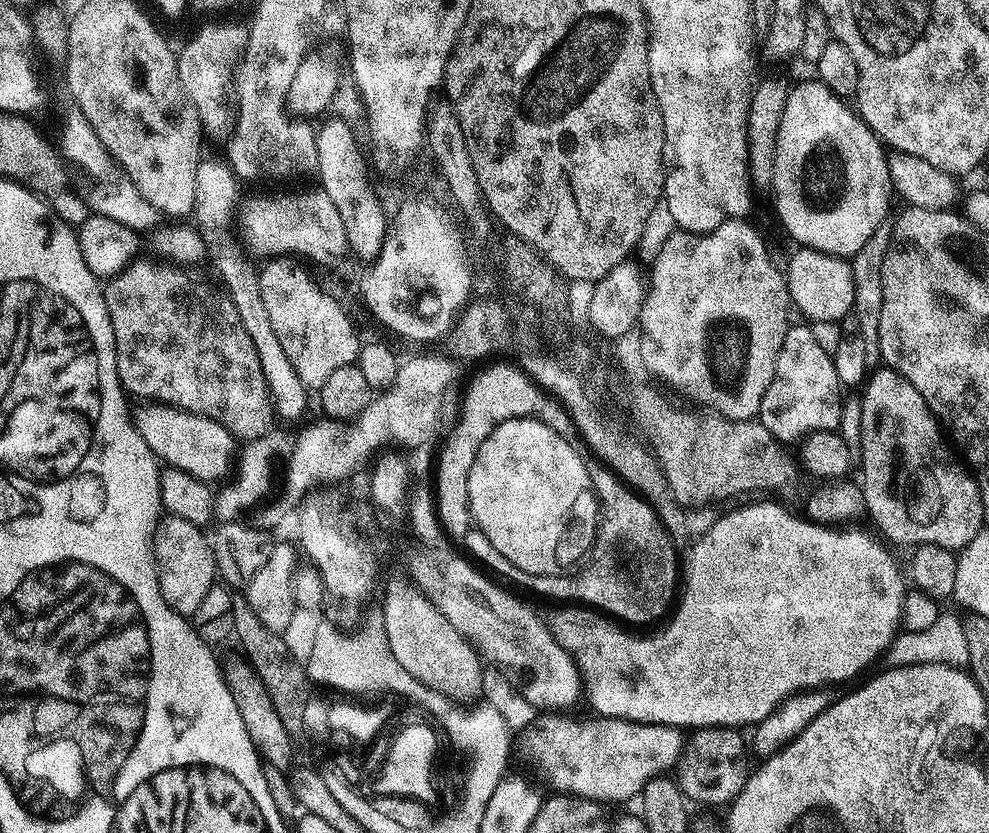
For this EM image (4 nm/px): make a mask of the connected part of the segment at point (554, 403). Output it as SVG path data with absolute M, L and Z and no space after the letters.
M512 362L505 363L492 364L489 368L482 369L469 382L468 389L464 392L464 401L460 404L460 417L457 418L456 425L452 428L452 433L445 438L444 445L440 448L440 457L436 460L436 486L434 485L435 518L439 527L443 530L445 528L456 539L456 542L462 542L470 528L470 513L468 511L468 475L470 474L470 466L474 462L478 446L499 424L506 422L510 418L530 418L550 426L562 439L569 442L575 441L578 436L577 428L563 404L539 386L523 367L517 366Z

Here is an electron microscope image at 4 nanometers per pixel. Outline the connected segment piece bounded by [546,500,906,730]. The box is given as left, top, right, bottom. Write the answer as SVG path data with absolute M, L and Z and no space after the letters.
M768 500L762 501L761 504L736 508L733 512L718 517L701 534L700 539L692 544L696 556L692 556L690 574L682 584L688 596L679 593L678 603L675 605L676 613L674 608L668 629L657 636L648 636L645 640L640 636L631 636L630 633L615 628L620 626L613 623L607 615L588 606L560 606L564 608L556 608L546 616L550 634L558 642L558 646L562 646L562 650L572 655L572 661L580 671L582 692L586 700L588 696L589 702L592 703L591 711L619 720L633 720L639 724L672 724L681 730L718 727L739 729L740 724L760 724L790 696L803 690L820 690L828 686L824 684L834 684L852 678L868 667L872 660L878 659L879 656L881 659L887 653L889 644L898 635L900 610L906 595L904 580L900 577L900 568L896 565L895 558L883 548L885 545L879 539L871 540L864 532L846 532L850 530L837 530L832 526L813 523L807 518L799 518L794 513L787 512L782 505L771 504Z

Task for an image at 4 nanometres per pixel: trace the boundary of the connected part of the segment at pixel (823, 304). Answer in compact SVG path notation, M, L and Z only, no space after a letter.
M801 247L800 252L792 256L786 267L788 295L791 303L809 321L817 320L820 324L828 324L831 320L840 320L854 309L854 274L852 265L847 259L831 256L813 248Z

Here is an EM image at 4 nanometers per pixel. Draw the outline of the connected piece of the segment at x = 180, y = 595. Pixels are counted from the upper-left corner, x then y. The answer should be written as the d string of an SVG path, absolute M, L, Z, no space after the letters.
M165 515L152 536L152 555L156 557L156 573L160 576L160 595L179 616L185 618L190 618L194 610L198 610L202 598L206 598L206 590L210 590L218 580L212 545L200 532L203 531L195 524Z

